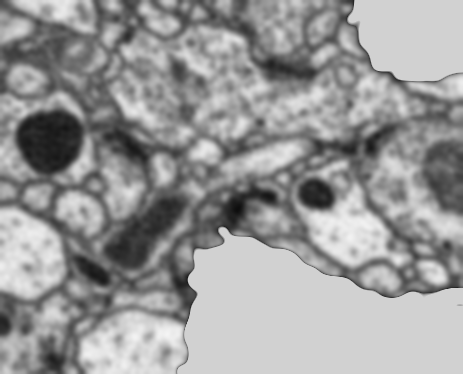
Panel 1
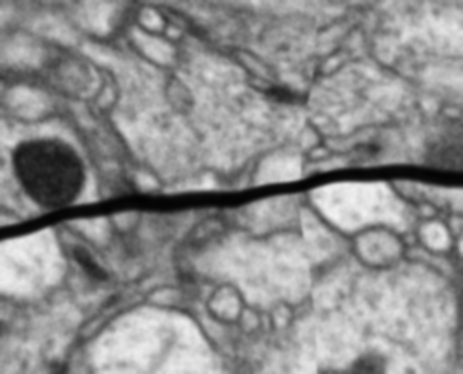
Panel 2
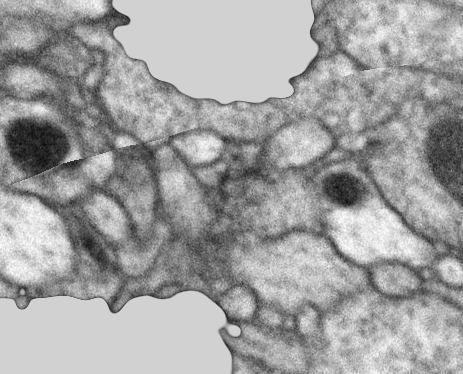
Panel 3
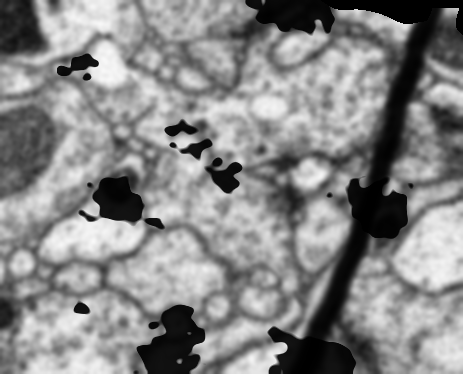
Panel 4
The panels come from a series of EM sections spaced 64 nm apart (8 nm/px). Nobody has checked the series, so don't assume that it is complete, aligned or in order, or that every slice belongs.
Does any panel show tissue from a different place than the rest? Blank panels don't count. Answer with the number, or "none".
none

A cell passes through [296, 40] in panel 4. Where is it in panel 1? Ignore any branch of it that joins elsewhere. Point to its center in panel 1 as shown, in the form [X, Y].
[166, 25]

